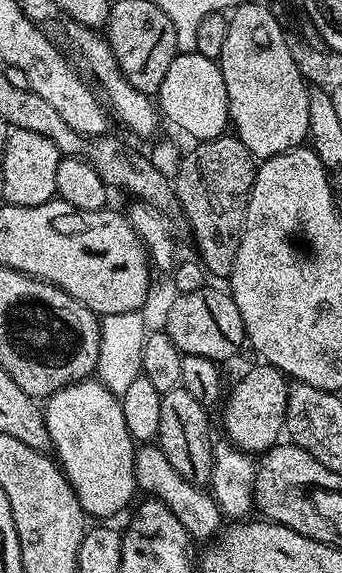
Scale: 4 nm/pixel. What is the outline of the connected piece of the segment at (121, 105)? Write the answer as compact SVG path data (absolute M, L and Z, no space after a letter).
M67 21L64 26L63 33L67 36L68 47L71 48L70 60L76 69L86 74L97 86L98 92L101 94L106 108L113 114L114 120L116 117L129 132L136 133L139 137L152 136L151 138L154 138L156 136L154 133L159 129L159 121L161 122L161 114L156 102L148 94L137 91L137 87L132 87L125 79L125 75L121 75L121 67L117 67L117 59L113 55L106 36L102 32L78 25L76 21Z

